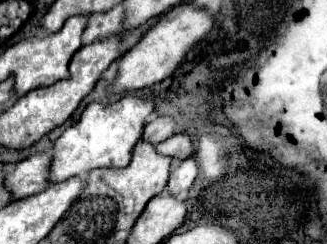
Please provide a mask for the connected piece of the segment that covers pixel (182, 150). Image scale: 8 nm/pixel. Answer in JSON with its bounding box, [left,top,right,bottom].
[155,133,193,159]

